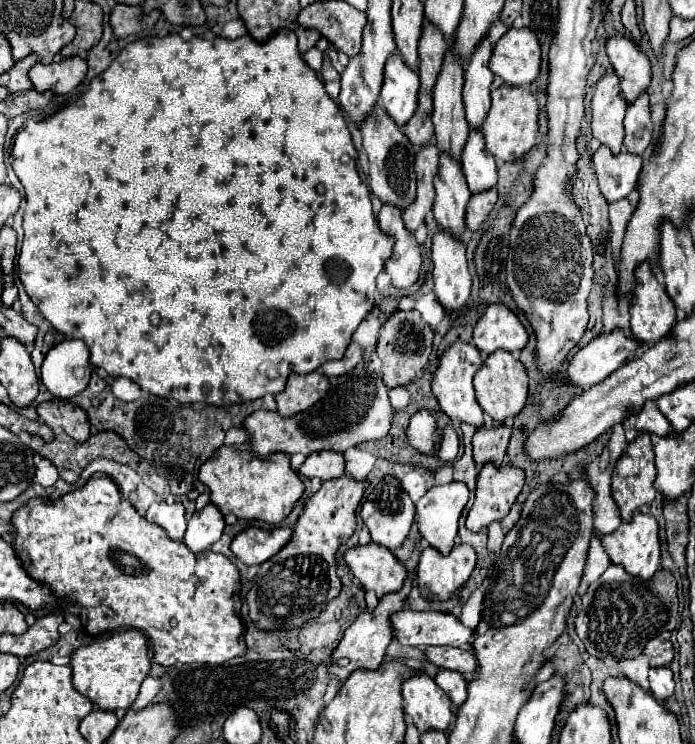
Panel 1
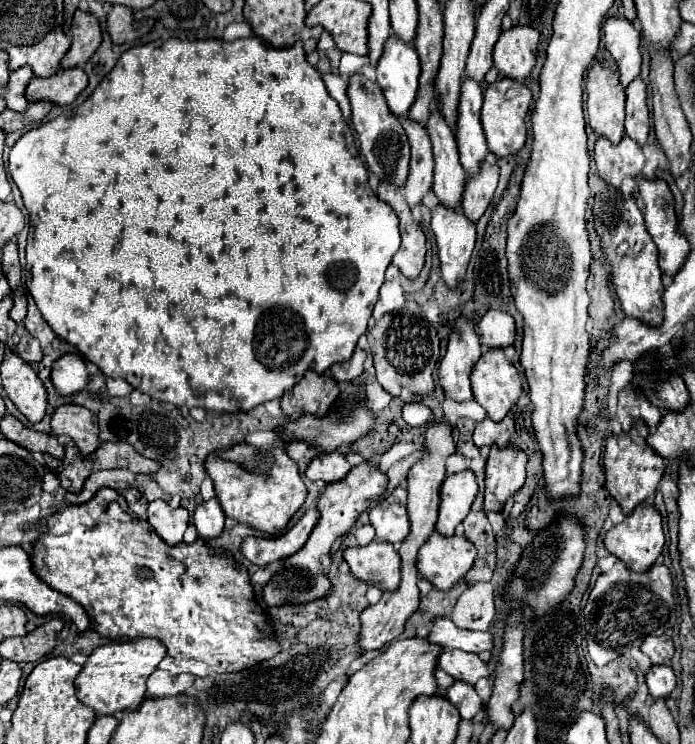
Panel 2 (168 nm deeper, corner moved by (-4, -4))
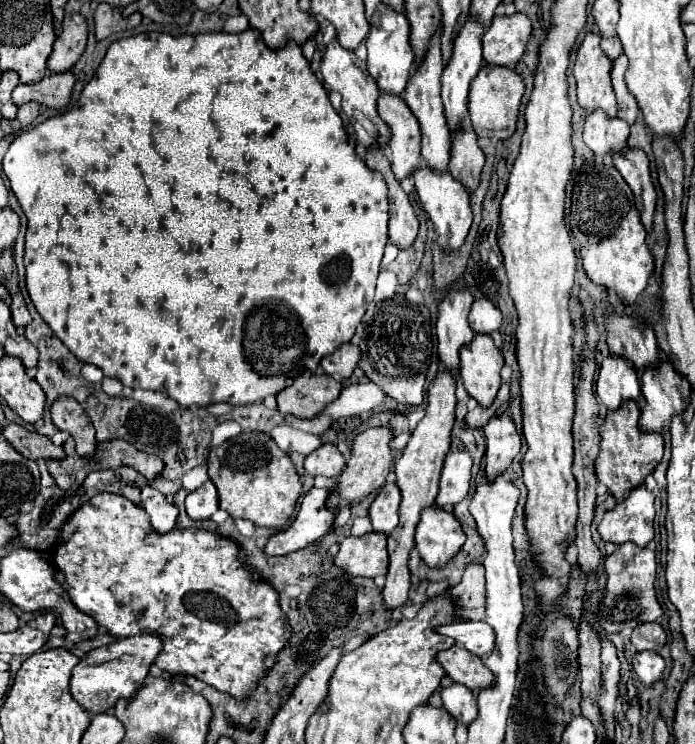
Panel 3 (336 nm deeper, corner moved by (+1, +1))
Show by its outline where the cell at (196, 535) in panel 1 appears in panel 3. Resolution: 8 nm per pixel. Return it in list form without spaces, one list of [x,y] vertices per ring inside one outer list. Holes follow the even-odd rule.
[[[206,481],[200,489],[188,493],[186,497],[186,513],[194,521],[210,519],[218,511],[218,495],[212,481]]]

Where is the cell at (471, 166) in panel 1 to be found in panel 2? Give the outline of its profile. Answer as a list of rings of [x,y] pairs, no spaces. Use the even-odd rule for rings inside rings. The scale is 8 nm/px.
[[[463,78],[457,106],[455,138],[459,146],[461,164],[465,172],[469,172],[471,176],[479,172],[479,166],[487,154],[487,142],[479,118],[481,104],[483,104],[483,88],[477,82],[471,82],[471,78]]]

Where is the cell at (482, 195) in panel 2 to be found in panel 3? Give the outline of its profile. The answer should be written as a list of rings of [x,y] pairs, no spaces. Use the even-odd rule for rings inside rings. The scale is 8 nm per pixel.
[[[462,129],[462,133],[452,139],[452,157],[448,171],[468,189],[468,193],[478,189],[482,167],[486,163],[484,151],[478,147],[476,139],[478,137],[472,129]]]

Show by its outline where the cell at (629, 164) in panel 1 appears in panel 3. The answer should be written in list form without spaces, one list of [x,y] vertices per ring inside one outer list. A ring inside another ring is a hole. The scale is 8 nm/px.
[[[600,109],[586,117],[584,143],[594,151],[596,157],[624,153],[628,149],[628,135],[630,125],[626,125],[626,121],[618,117],[608,119]]]

